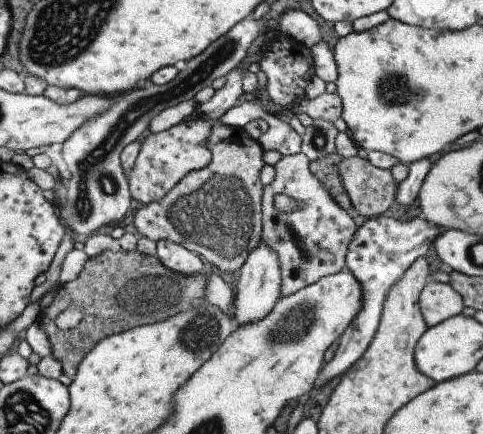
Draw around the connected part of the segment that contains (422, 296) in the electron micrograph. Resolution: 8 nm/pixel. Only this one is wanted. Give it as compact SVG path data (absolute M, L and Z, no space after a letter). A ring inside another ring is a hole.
M432 279L424 283L419 293L418 305L427 327L460 314L464 306L462 298L450 287L450 284Z

